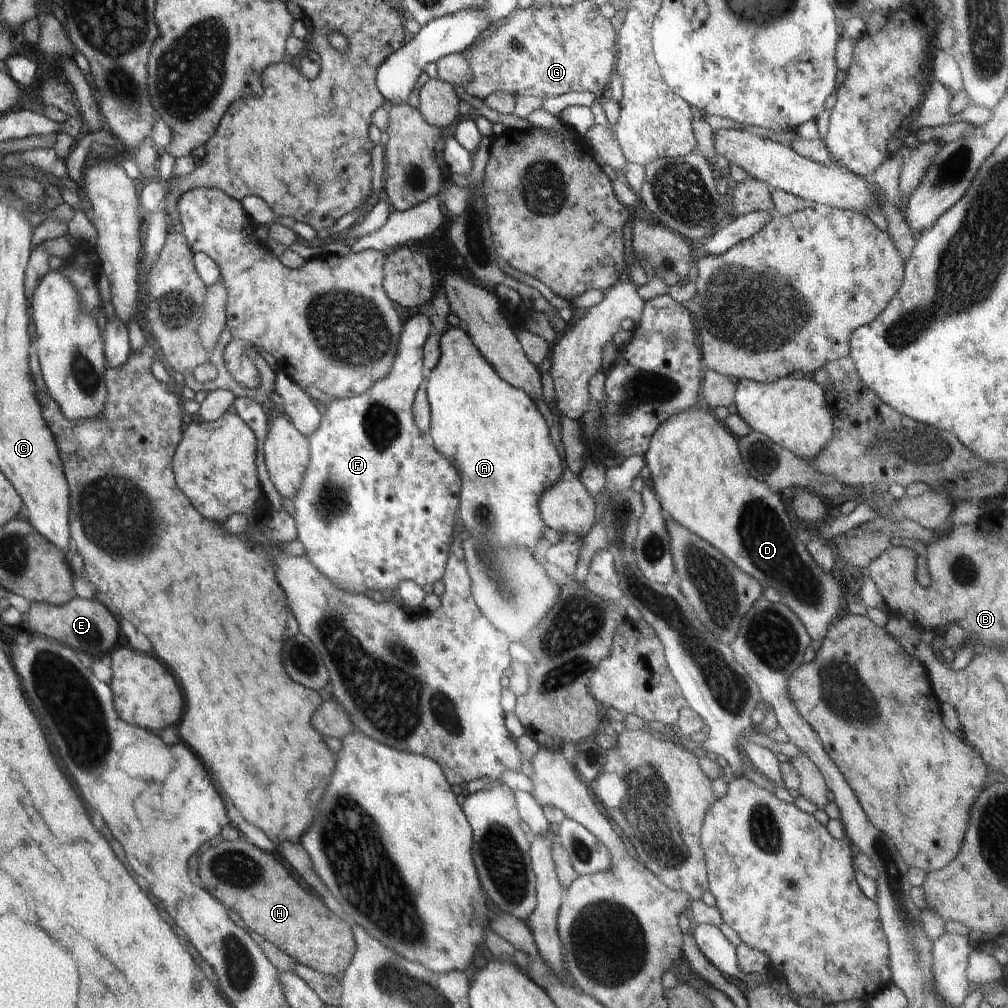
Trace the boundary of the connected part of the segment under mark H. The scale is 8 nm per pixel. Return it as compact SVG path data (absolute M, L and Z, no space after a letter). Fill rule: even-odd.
M244 838L236 842L224 840L204 850L198 860L198 876L204 890L226 908L234 910L266 942L272 942L296 958L300 965L327 975L344 972L348 966L355 951L348 924L332 912L326 914L328 908L322 904L322 900L304 890L272 854L258 850ZM286 882L288 887L284 886Z

